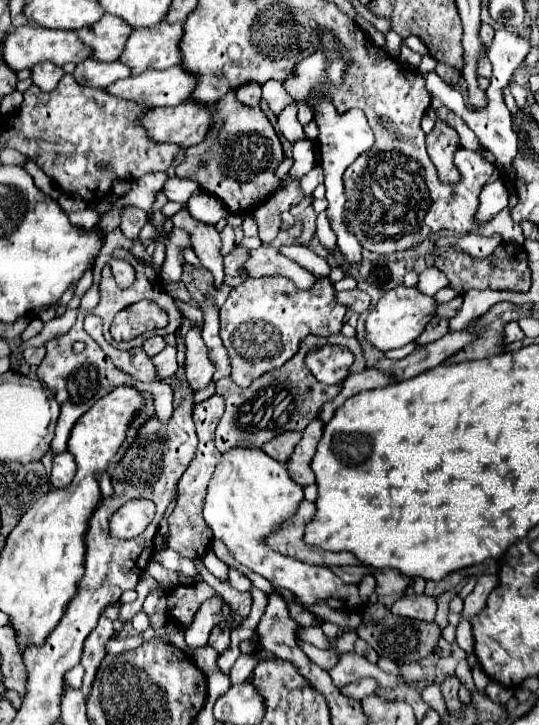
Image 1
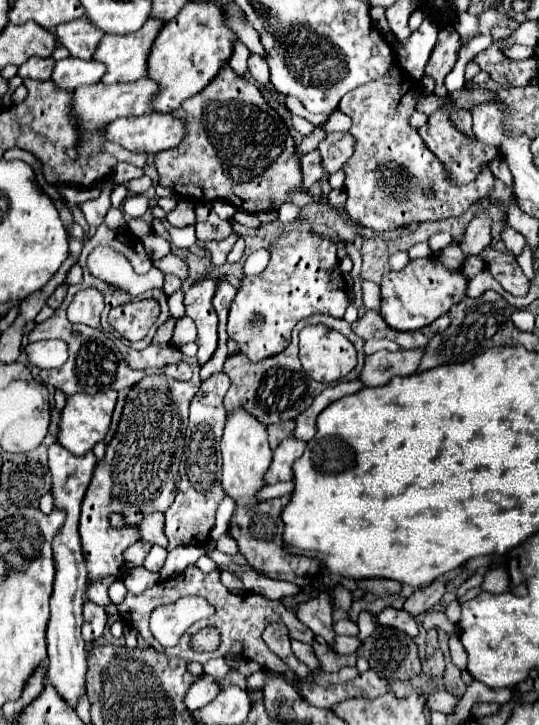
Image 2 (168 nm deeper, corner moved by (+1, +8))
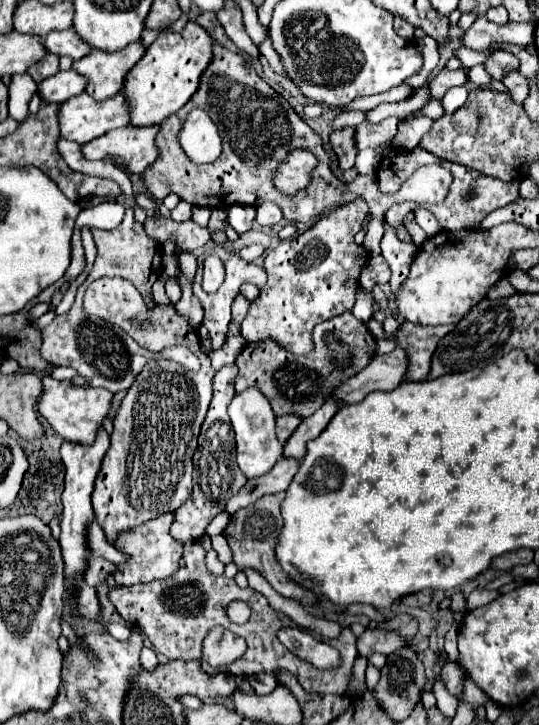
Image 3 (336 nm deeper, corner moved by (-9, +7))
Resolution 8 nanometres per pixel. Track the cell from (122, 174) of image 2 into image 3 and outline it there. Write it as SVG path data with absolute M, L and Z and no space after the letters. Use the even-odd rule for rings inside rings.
M118 93L106 101L94 101L90 95L74 95L58 109L60 135L76 143L90 143L110 129L128 125L126 101Z

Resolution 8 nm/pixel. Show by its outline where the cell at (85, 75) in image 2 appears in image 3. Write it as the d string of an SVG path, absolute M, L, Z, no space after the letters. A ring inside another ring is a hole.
M58 71L56 75L38 83L38 95L46 103L64 103L66 99L82 93L86 81L76 71Z

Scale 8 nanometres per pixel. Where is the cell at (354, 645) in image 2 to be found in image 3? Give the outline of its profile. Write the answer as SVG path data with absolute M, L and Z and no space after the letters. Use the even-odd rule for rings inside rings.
M286 627L278 631L278 639L282 645L286 645L294 655L300 659L312 663L318 669L334 669L338 667L340 655L334 647L328 643L316 641L308 631L298 627Z

